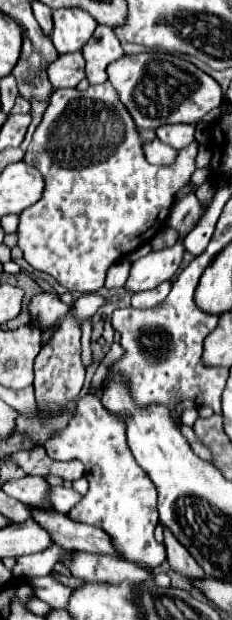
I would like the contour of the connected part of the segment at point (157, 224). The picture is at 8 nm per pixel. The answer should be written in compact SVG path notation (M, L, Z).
M110 81L90 85L86 91L56 89L52 93L42 123L34 131L34 139L24 155L24 161L42 173L44 193L40 201L20 213L16 231L18 247L36 271L52 275L68 291L94 293L104 287L106 271L112 263L146 245L166 225L176 191L184 187L196 171L198 143L194 141L180 150L172 167L158 167L148 163L142 151L142 147L154 137L156 133L152 129L136 129L134 119L118 99Z

